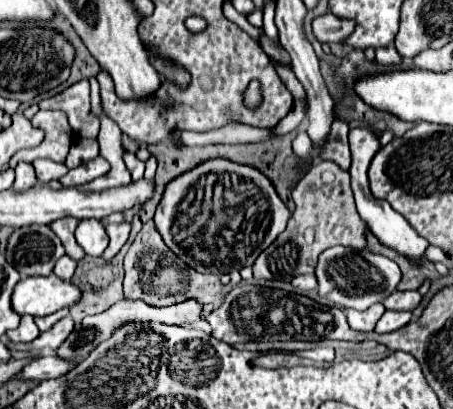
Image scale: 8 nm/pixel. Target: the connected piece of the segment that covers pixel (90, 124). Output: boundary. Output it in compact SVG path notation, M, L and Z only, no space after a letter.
M83 79L71 87L67 87L63 93L49 97L39 103L41 109L61 109L69 117L69 125L75 129L79 137L97 139L99 133L99 117L91 111L89 101L89 81Z

